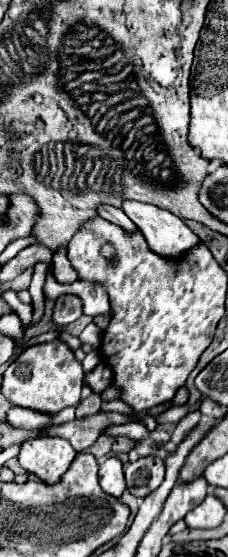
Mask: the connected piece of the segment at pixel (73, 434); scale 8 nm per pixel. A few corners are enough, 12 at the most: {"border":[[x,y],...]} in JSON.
{"border":[[120,413],[90,415],[52,427],[44,435],[60,435],[80,453],[108,425],[130,419]]}

